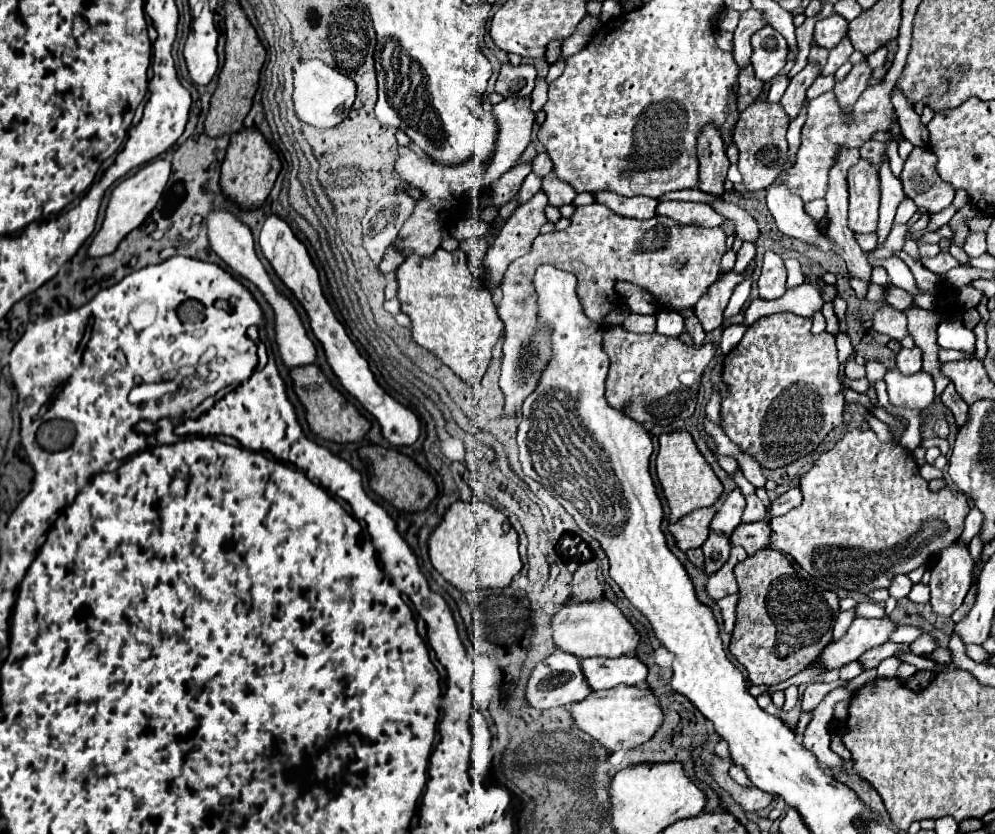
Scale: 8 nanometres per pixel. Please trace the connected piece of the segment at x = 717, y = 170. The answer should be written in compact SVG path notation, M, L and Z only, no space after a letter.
M707 124L697 136L697 158L699 158L699 190L721 196L723 180L727 176L729 160L725 158L725 146L715 124Z

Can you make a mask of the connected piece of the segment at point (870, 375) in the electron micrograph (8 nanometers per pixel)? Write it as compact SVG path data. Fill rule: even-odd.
M871 360L871 362L867 362L865 364L865 368L867 368L867 380L873 384L873 382L877 382L877 380L883 380L883 376L885 376L885 366L879 362L879 360Z

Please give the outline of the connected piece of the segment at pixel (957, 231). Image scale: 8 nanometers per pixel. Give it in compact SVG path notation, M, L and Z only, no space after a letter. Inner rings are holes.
M965 204L953 218L951 218L951 222L949 222L949 226L951 226L951 230L953 230L953 238L951 238L951 242L955 244L955 246L959 246L959 248L963 248L965 246L965 240L967 240L967 236L969 236L969 226L967 226L967 220L969 218L973 218L977 214L977 208L973 206L973 204Z

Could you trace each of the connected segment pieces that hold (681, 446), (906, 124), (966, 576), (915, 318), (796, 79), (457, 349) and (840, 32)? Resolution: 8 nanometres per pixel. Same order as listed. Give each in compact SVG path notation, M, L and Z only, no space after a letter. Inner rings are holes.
M669 432L669 434L659 436L657 478L663 486L663 494L669 502L673 524L697 508L713 506L723 492L721 480L715 476L713 468L705 462L703 454L697 450L693 436L689 432Z
M893 88L891 102L893 102L893 108L897 112L903 138L909 140L913 146L925 146L925 138L929 136L929 132L921 124L919 114L913 110L913 106L909 106L909 102L907 102L905 94L901 92L901 88Z
M957 540L941 550L939 562L931 570L931 606L941 616L951 616L963 602L973 574L969 544Z
M909 308L907 310L907 330L915 340L915 346L923 352L923 370L933 376L935 380L935 392L937 396L943 392L943 388L949 384L949 378L937 370L939 360L937 360L937 322L931 310L923 308Z
M807 62L807 66L791 78L783 98L781 98L781 104L785 106L785 112L789 114L789 118L795 118L797 116L797 110L801 108L801 102L805 100L805 92L807 88L813 84L813 80L821 74L821 70L817 68L817 62Z
M439 248L433 256L409 254L397 268L397 282L401 310L411 316L413 340L437 354L465 382L477 386L489 368L503 322L497 314L493 294L473 276L467 252L461 248L453 252Z
M839 14L823 18L815 24L817 44L825 48L833 48L847 36L847 30L849 30L849 20L841 18Z

